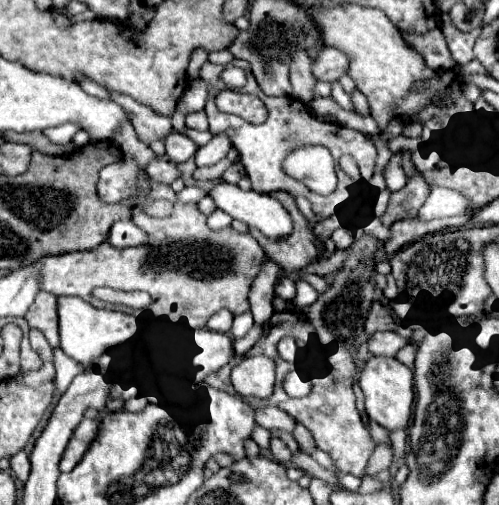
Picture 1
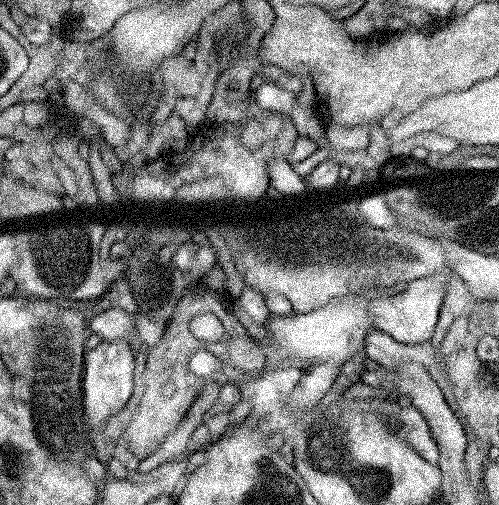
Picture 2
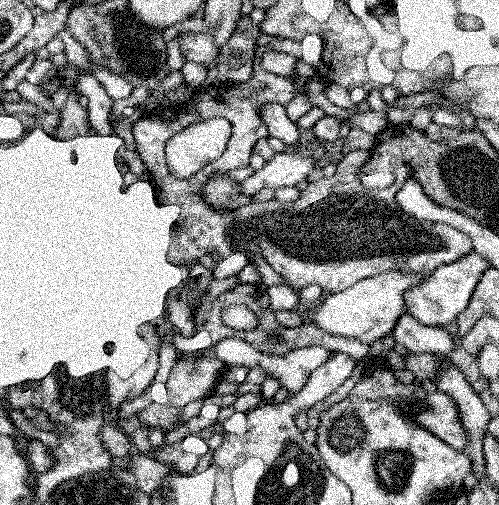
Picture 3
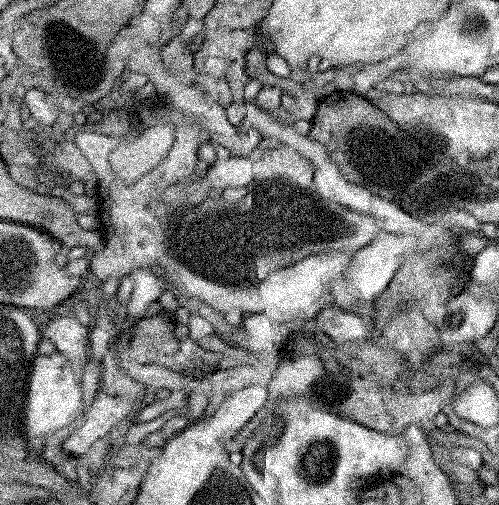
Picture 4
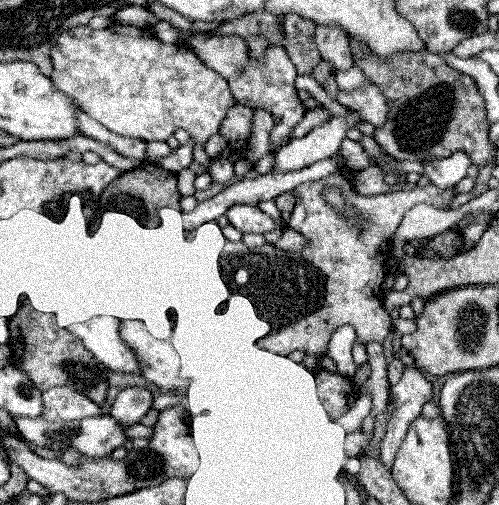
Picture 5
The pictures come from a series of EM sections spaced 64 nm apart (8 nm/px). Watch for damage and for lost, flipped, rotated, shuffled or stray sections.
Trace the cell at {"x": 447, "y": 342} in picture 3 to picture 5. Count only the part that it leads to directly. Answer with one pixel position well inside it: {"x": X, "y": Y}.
{"x": 130, "y": 406}

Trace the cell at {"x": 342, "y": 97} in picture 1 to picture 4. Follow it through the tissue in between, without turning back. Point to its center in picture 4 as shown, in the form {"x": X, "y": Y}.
{"x": 119, "y": 50}

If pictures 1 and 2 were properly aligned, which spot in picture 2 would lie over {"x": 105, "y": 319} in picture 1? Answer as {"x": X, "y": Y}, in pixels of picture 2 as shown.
{"x": 391, "y": 304}

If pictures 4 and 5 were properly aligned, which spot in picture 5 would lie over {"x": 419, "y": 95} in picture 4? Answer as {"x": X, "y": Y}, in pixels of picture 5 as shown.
{"x": 74, "y": 164}

